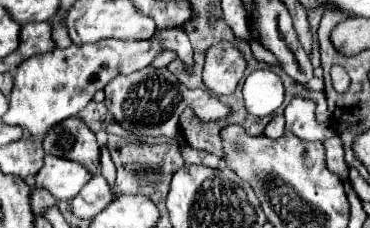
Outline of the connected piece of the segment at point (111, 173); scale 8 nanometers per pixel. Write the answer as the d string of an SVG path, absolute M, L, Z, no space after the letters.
M104 145L104 147L102 147L102 151L100 151L100 173L110 181L112 193L114 193L115 197L116 188L113 183L115 183L116 179L116 168L114 163L112 163L112 157L110 157L110 151L108 151L108 147L106 147L106 145Z

